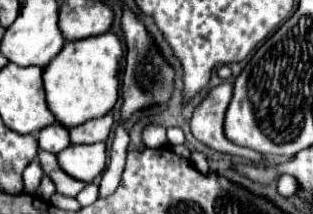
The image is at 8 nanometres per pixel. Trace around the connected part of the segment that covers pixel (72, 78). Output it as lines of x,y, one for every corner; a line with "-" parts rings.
108,31
98,37
64,43
62,51
44,67
44,89
50,111
56,121
72,129
90,119
106,115
118,99
118,61
122,57
122,41

